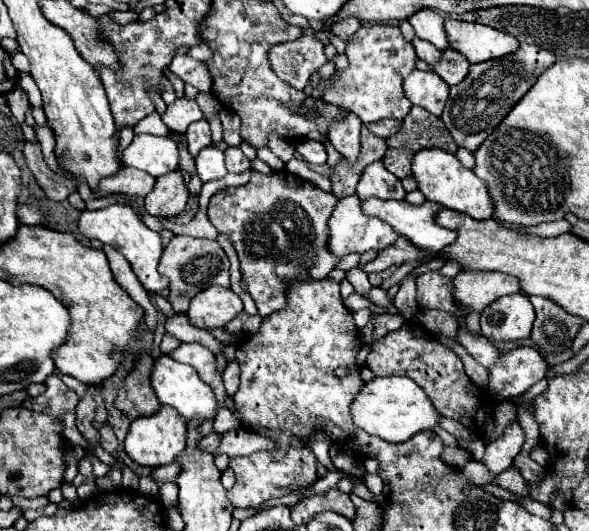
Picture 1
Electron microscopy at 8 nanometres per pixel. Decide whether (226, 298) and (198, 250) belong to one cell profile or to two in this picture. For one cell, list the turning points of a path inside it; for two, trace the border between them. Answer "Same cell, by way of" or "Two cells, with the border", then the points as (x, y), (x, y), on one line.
Two cells, with the border (186, 314), (190, 301), (196, 293), (207, 289), (210, 285), (230, 288)

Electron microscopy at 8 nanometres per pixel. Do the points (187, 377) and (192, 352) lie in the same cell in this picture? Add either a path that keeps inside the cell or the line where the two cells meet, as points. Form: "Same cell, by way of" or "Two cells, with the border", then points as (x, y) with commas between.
Two cells, with the border (169, 355), (174, 361), (191, 365), (196, 370), (198, 377), (201, 377), (203, 382), (206, 382), (213, 388), (219, 407)

